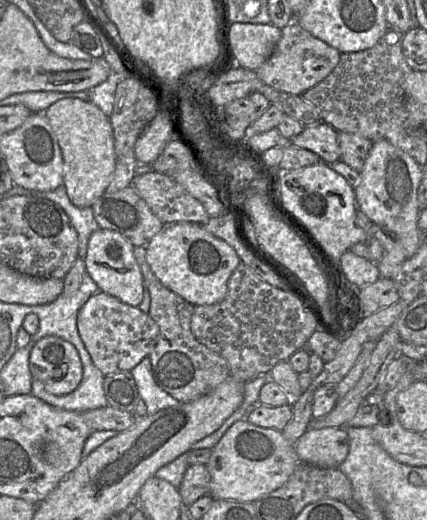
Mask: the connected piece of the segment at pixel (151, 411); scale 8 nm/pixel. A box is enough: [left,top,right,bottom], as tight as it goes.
[130,357,180,415]

